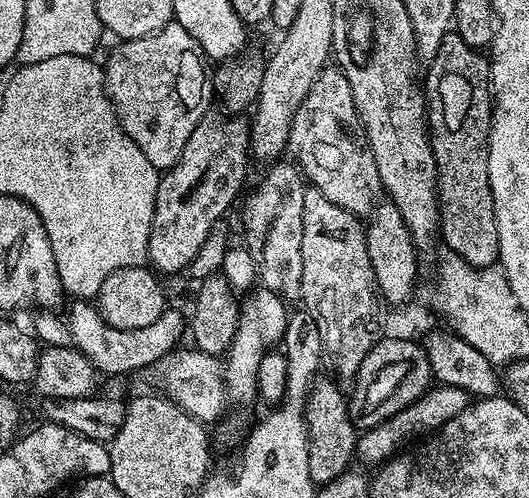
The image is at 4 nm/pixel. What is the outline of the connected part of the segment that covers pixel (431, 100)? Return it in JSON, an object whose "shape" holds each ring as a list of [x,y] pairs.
{"shape":[[[451,30],[446,33],[444,42],[440,42],[440,50],[436,50],[427,68],[430,69],[424,72],[424,95],[430,145],[438,167],[438,210],[442,215],[440,240],[450,247],[447,249],[453,255],[474,268],[487,268],[498,263],[500,250],[500,238],[496,234],[496,210],[489,203],[492,196],[488,182],[488,138],[492,111],[490,62],[479,49],[468,45],[456,31]]]}

